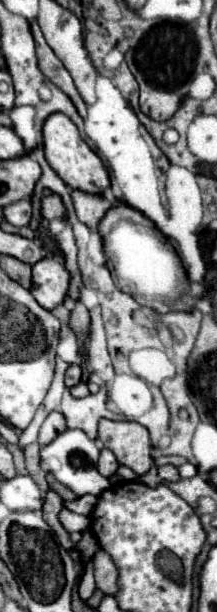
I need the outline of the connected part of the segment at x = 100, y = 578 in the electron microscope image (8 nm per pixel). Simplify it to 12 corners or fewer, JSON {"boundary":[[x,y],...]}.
{"boundary":[[103,550],[93,554],[95,584],[103,594],[117,592],[115,564]]}

